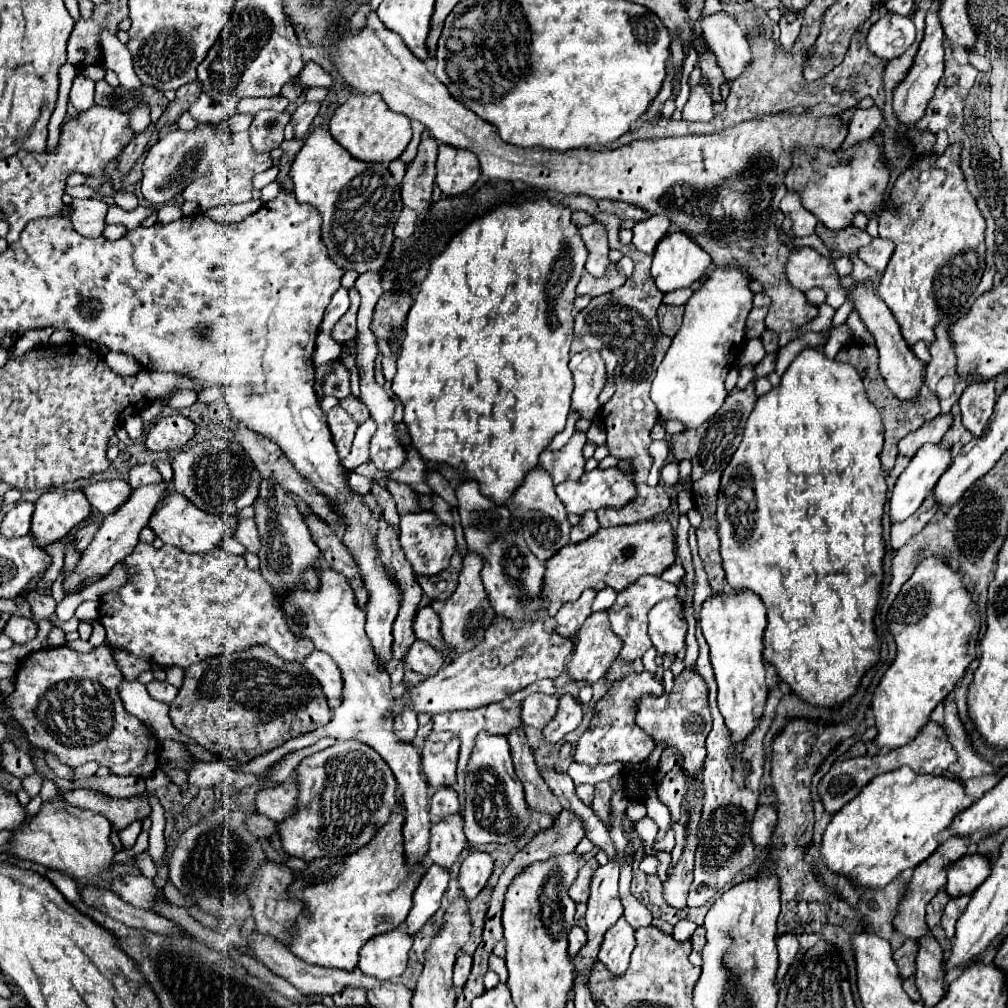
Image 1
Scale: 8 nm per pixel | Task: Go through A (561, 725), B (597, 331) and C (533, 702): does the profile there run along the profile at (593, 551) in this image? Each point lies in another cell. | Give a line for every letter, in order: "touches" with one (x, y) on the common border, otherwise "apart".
A: apart
B: touches (628, 524)
C: apart

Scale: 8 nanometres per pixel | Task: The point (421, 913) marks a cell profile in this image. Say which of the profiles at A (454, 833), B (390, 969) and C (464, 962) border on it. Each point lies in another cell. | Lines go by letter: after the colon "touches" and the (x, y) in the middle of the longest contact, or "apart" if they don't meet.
A: touches (439, 865)
B: touches (406, 931)
C: apart

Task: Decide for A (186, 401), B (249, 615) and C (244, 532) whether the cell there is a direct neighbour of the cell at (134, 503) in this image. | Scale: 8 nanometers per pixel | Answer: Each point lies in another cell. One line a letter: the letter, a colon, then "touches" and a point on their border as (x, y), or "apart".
A: apart
B: touches (132, 551)
C: apart

